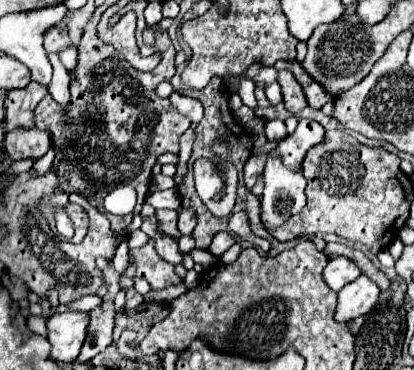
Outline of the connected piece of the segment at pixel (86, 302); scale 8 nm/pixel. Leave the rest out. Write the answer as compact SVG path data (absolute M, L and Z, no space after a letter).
M88 295L88 297L82 297L82 299L74 301L72 305L70 305L70 303L68 303L68 305L60 305L58 311L60 311L60 313L62 313L62 311L70 311L70 309L86 309L86 311L92 311L92 309L100 307L100 303L102 303L102 297L100 297L100 295Z

